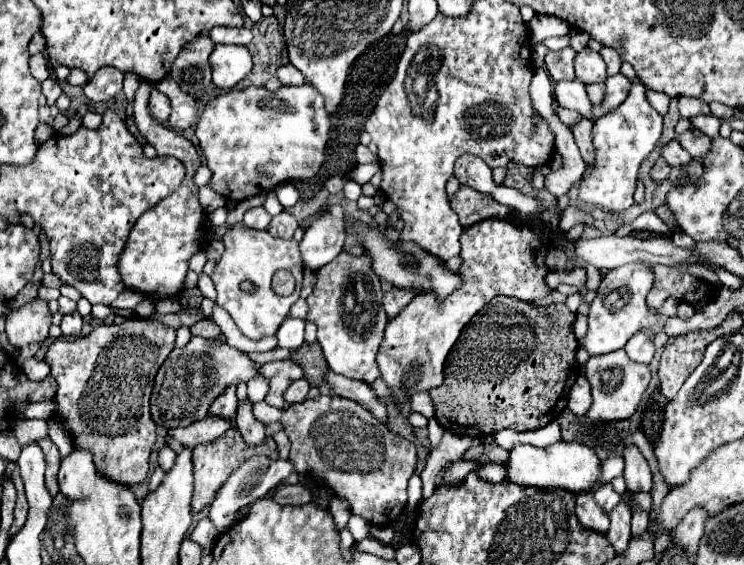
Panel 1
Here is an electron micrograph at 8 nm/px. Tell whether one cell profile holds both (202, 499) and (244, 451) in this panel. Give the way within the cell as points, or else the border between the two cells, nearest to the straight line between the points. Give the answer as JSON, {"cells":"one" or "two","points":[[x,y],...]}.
{"cells":"one","points":[[215,467]]}

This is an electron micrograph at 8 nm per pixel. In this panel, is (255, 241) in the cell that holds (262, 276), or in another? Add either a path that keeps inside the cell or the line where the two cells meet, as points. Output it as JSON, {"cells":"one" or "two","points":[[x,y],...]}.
{"cells":"one","points":[[252,260]]}

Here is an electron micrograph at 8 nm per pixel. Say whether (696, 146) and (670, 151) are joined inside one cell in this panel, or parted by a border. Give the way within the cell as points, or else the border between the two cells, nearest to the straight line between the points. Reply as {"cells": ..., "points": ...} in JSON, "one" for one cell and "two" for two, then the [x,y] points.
{"cells":"two","points":[[675,140],[693,157],[694,161]]}

